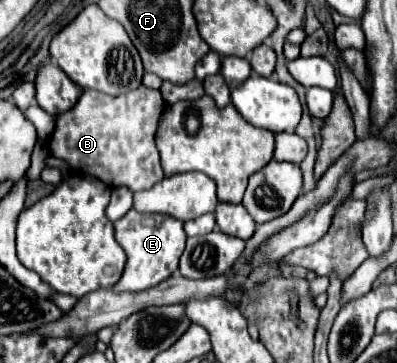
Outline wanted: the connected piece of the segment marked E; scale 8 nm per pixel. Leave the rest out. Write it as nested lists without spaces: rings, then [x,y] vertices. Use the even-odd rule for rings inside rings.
[[[131,209],[125,217],[115,221],[115,239],[123,247],[127,255],[125,271],[121,279],[111,287],[115,293],[137,293],[151,289],[171,277],[171,273],[179,265],[179,257],[185,249],[185,231],[183,231],[183,221],[173,219],[169,215],[151,215],[151,213],[137,213]]]

